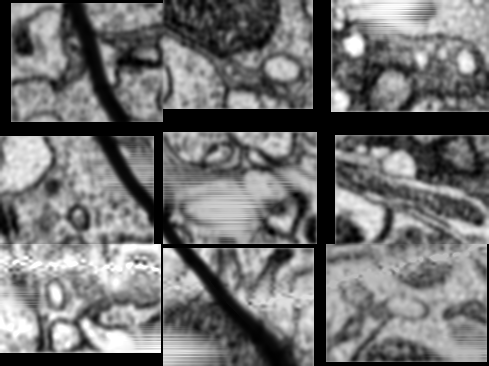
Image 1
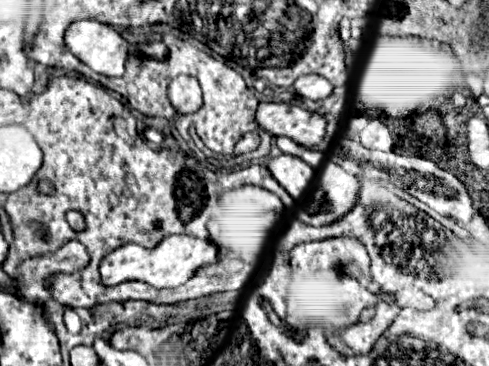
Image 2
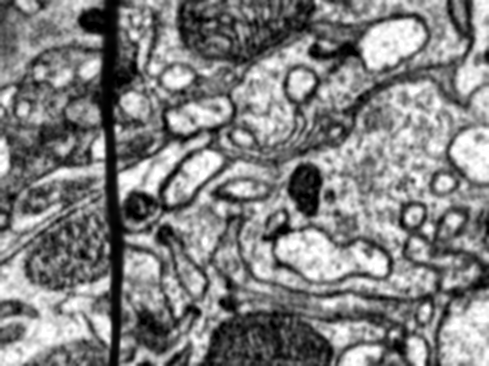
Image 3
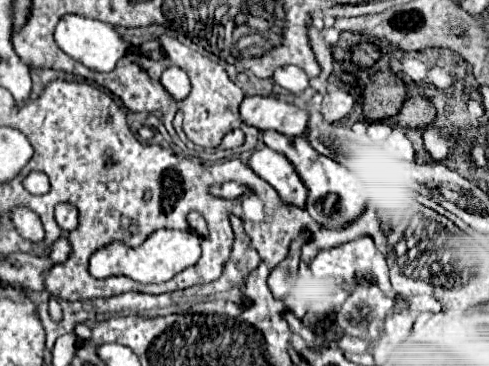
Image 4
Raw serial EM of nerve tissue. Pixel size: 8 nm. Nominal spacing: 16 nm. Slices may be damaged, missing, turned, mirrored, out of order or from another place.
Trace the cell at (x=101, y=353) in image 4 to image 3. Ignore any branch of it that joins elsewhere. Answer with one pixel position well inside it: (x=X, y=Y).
(x=357, y=362)

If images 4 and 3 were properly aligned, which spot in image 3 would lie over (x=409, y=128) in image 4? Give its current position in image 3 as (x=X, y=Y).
(x=93, y=128)

